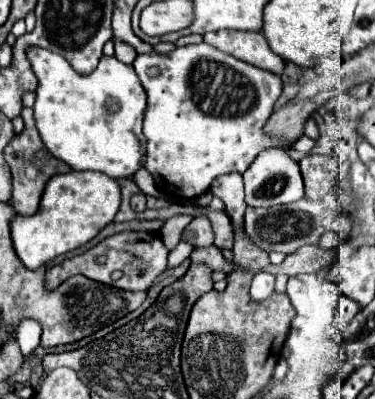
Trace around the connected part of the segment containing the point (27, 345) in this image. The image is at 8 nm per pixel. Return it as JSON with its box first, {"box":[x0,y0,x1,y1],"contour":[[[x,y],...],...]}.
{"box":[16,319,40,357],"contour":[[[26,319],[20,323],[18,333],[16,333],[16,341],[24,353],[24,357],[30,357],[36,347],[40,345],[40,325],[32,319]]]}

